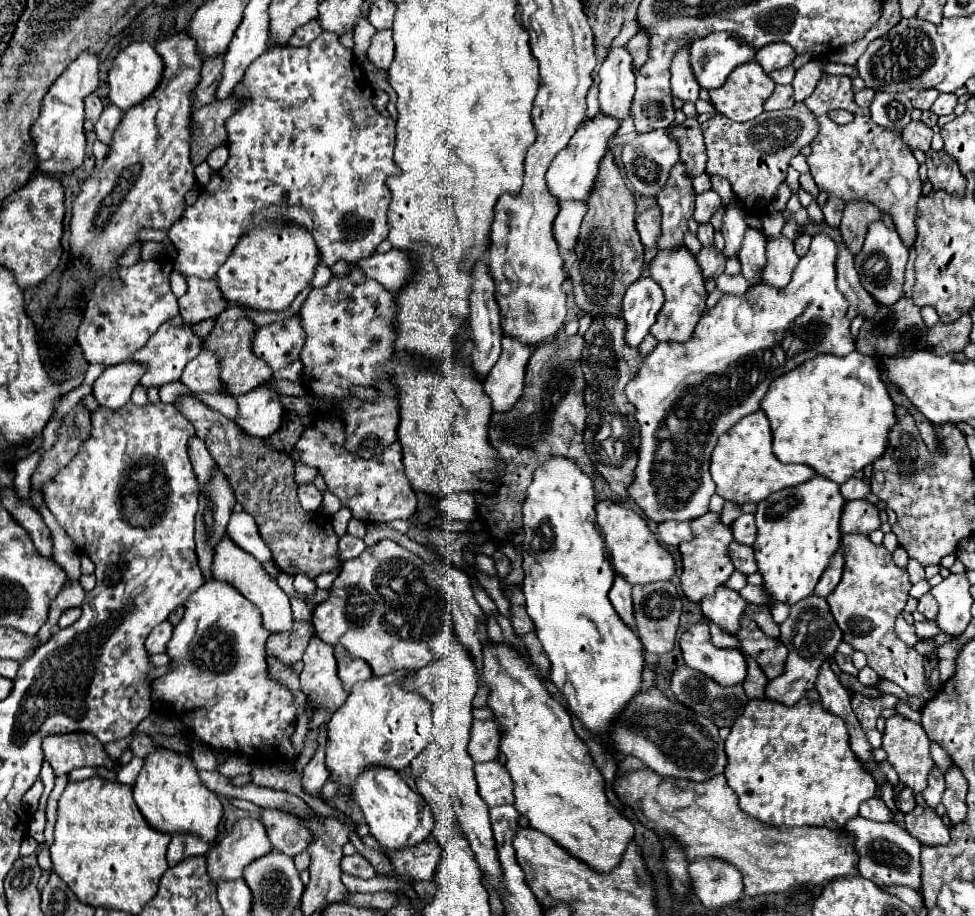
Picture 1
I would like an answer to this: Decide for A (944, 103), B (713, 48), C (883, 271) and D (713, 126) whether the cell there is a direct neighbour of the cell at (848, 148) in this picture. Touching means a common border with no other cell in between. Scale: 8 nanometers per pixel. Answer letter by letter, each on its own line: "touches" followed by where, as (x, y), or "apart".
A: apart
B: apart
C: touches (901, 239)
D: touches (815, 120)

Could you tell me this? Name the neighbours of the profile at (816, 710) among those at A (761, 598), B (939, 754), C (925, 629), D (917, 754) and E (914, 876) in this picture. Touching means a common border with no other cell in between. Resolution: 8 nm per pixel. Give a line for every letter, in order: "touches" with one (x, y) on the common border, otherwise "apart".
A: apart
B: apart
C: apart
D: apart
E: touches (849, 820)

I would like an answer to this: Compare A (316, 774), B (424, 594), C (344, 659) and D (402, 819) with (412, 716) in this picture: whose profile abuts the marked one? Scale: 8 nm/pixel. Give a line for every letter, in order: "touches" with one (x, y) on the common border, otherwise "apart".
A: touches (324, 752)
B: touches (390, 673)
C: touches (361, 681)
D: touches (369, 767)

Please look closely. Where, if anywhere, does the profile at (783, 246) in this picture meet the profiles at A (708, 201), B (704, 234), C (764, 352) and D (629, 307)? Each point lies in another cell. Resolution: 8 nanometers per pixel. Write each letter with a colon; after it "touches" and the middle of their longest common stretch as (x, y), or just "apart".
A: apart
B: apart
C: touches (787, 283)
D: apart

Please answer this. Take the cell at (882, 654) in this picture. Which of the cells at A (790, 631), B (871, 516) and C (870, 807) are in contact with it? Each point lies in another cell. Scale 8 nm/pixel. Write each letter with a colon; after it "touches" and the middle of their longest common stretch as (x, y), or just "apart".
A: touches (834, 618)
B: touches (856, 532)
C: apart

